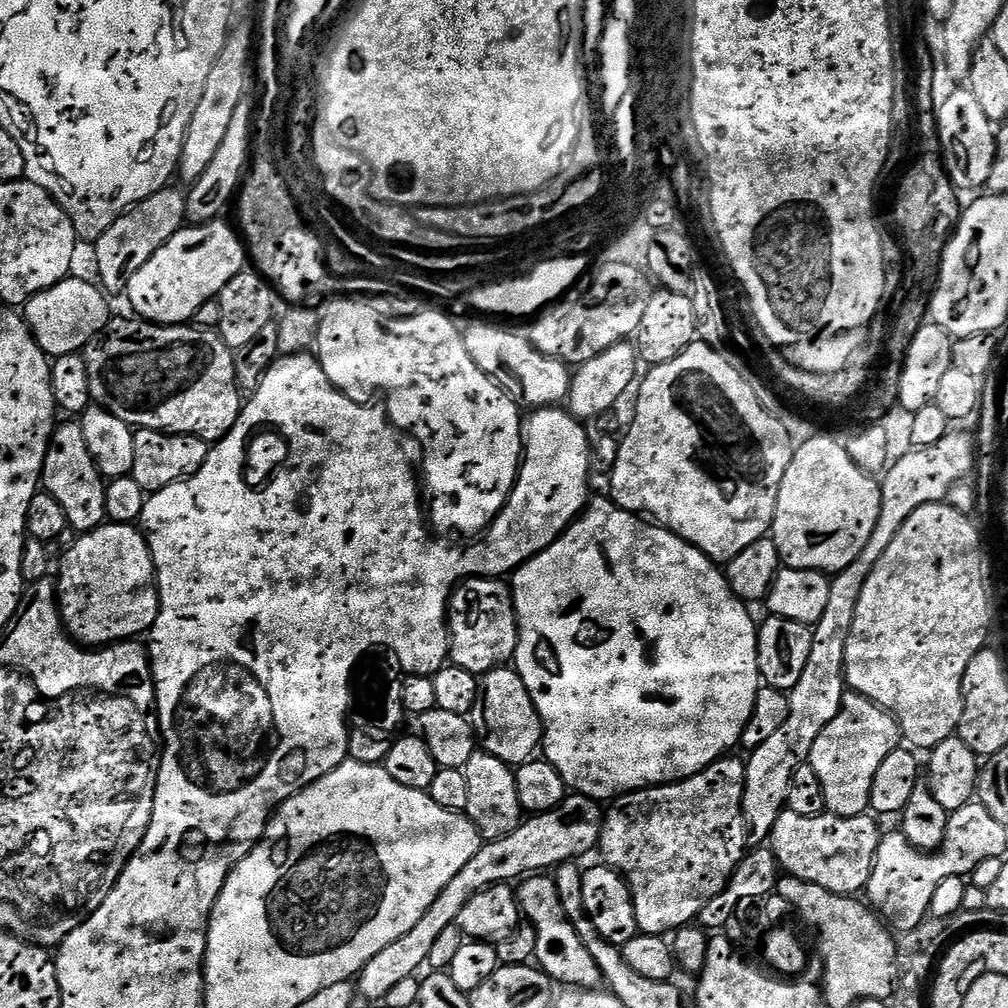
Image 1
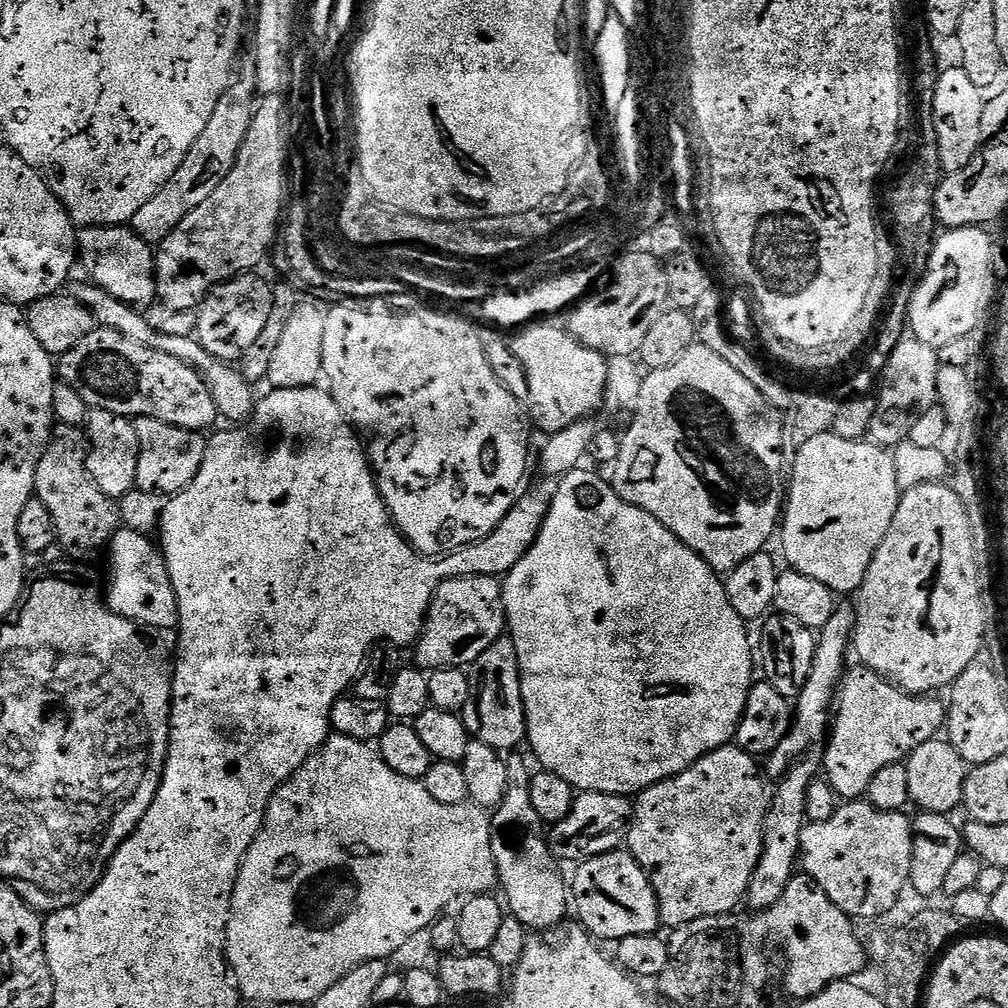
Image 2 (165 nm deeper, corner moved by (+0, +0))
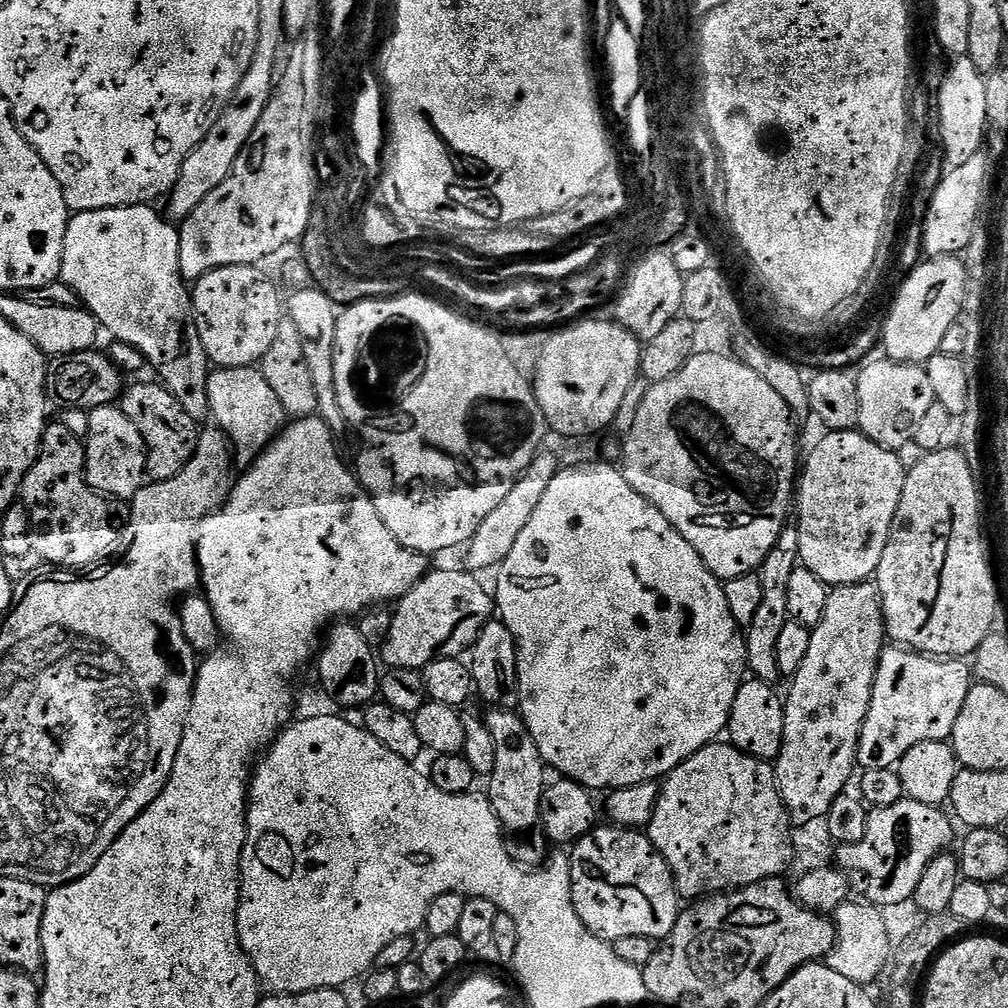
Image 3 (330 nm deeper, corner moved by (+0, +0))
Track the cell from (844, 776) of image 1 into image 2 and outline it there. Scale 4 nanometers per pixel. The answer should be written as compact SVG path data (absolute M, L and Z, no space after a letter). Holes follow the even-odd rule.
M863 666L849 667L844 673L843 681L838 689L838 711L827 737L828 749L824 752L822 772L836 791L837 797L851 802L867 793L870 781L878 770L885 766L907 761L918 746L937 739L946 724L946 704L940 698L928 694L913 694L896 687L891 680L885 680L874 670Z

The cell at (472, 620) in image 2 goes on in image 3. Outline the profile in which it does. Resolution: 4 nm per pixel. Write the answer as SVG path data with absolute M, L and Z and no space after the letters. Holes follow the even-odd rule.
M456 568L429 571L398 601L392 612L389 636L382 647L382 660L388 668L422 670L435 660L463 657L471 649L478 634L493 619L494 596L476 581L479 579L471 571L463 571Z

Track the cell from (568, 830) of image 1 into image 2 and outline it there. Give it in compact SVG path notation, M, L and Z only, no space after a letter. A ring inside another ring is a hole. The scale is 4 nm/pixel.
M580 792L574 806L562 822L547 829L548 845L553 856L561 862L583 862L598 854L617 851L628 839L628 827L632 825L633 801L627 796Z

